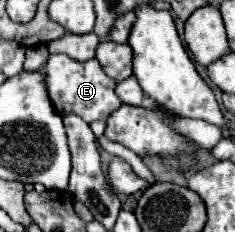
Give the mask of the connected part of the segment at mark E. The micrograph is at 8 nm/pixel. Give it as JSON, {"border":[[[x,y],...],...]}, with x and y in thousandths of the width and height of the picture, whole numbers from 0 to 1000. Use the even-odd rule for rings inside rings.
{"border":[[[238,228],[238,237],[204,246],[179,306],[187,306],[196,375],[204,375],[204,418],[255,496],[323,487],[366,530],[451,522],[468,504],[468,487],[519,453],[519,435],[485,409],[494,358],[434,306],[434,289],[409,254],[340,272],[340,263],[298,254],[272,228]]]}

